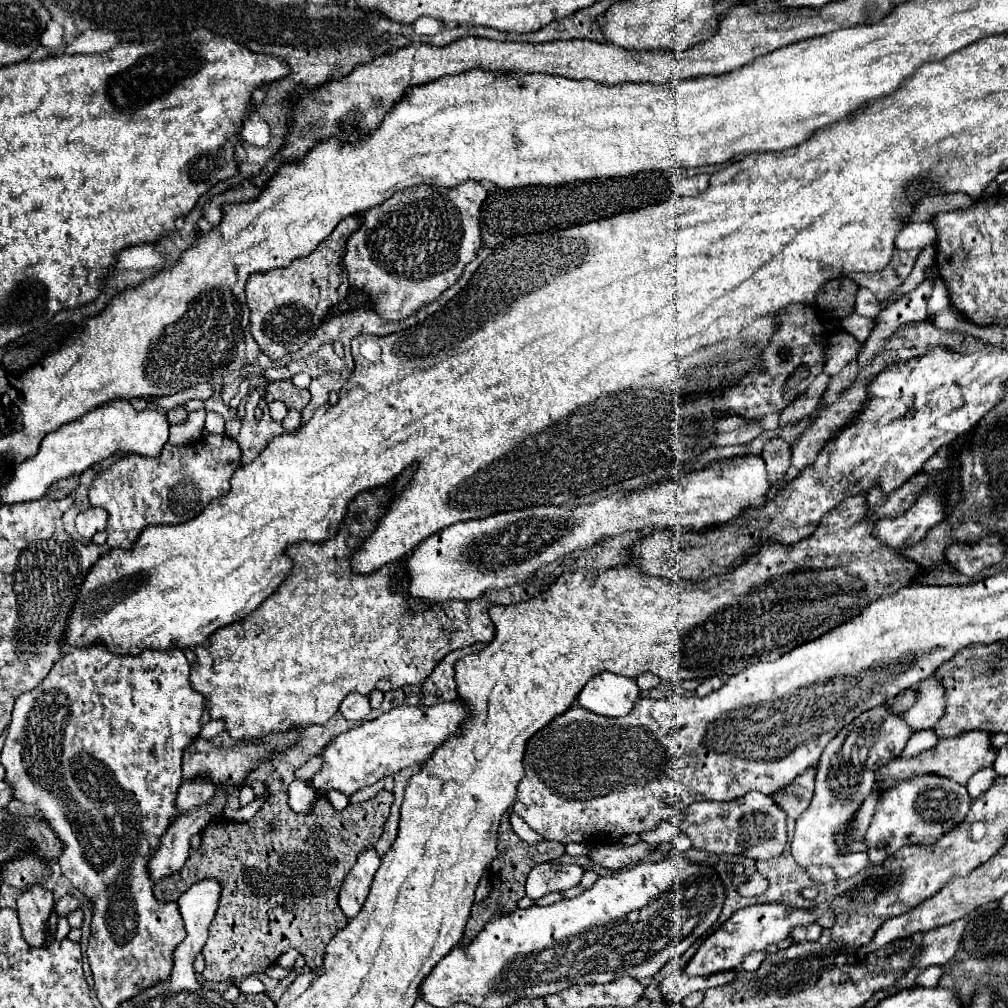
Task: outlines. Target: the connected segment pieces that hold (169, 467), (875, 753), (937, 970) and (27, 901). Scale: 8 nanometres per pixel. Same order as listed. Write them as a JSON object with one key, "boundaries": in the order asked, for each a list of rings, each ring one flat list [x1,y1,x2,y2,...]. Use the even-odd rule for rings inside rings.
{"boundaries":[[[208,436,194,444,166,444,156,458,122,456,104,468,90,486,90,504,108,512,110,548,130,548,146,526,182,524,198,516,204,506,228,494,230,478,240,466,240,448,228,436]],[[886,704,862,712,852,724,844,726,842,732,824,748,816,768,816,790,806,812,796,820,796,834,792,840,792,856,800,866,830,864,838,878,850,878,868,866,866,854,840,854,840,846,834,844,834,830,848,822,856,808,868,798,874,784,874,772,880,764,888,764,898,758,906,742,916,730,908,728,902,714,890,712]],[[930,966,930,968,926,968,924,972,920,972,918,984,920,984,920,986,934,988,934,986,938,986,938,982,940,982,940,978,942,978,944,974,946,974,946,968,942,968,942,966]],[[34,886,18,896,18,918,28,946,44,946,48,938,54,938,54,934,46,934,46,922,52,906,52,892,44,886]]]}

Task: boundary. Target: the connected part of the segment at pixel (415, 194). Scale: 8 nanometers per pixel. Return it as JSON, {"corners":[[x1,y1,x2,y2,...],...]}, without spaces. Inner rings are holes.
{"corners":[[474,180,460,184,460,188,418,184,404,192,396,192,390,200,370,208,364,212,364,224,348,238,346,244,344,266,348,270,350,286,366,292,372,298,370,306,386,320,404,320,424,304,434,302,462,276,464,266,472,262,482,248,478,220,484,198,486,190]]}

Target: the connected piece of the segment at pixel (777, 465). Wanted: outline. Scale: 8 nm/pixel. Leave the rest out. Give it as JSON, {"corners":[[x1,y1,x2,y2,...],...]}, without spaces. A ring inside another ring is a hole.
{"corners":[[774,438,766,442,762,450,762,458,766,462,770,484,778,484,790,468,790,444,780,438]]}

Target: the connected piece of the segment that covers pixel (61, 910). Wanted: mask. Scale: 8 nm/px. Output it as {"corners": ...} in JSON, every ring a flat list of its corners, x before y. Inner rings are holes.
{"corners":[[66,894,56,902,56,912,58,912,58,916,68,916,72,910,80,908,80,904,82,904,82,900,78,896]]}

